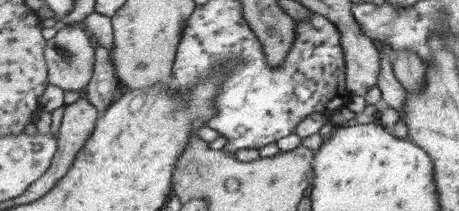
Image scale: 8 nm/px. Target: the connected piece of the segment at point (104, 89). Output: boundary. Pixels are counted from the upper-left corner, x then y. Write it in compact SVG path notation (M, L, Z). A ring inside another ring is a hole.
M98 44L94 52L93 74L87 86L87 101L91 103L95 112L102 114L109 107L118 81L114 76L114 68L110 59L110 49Z

